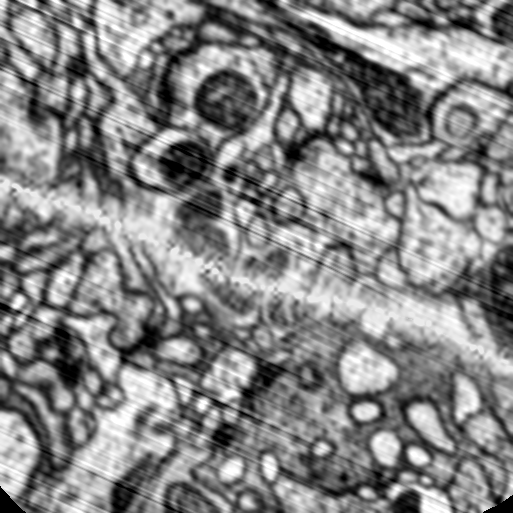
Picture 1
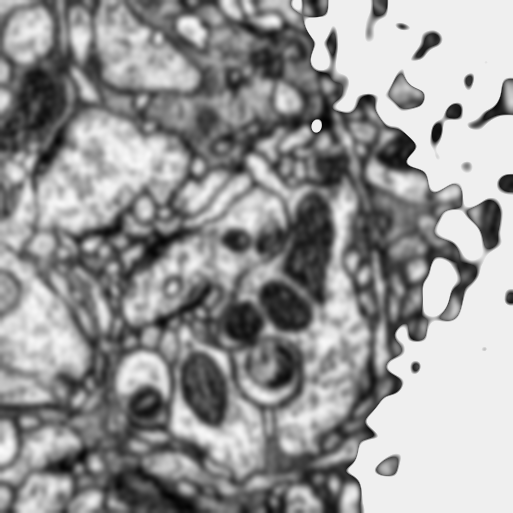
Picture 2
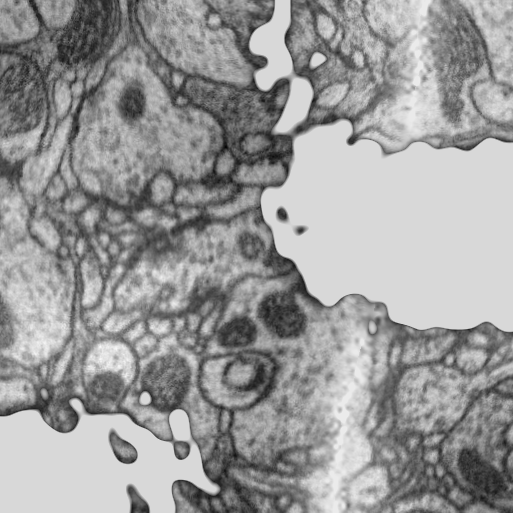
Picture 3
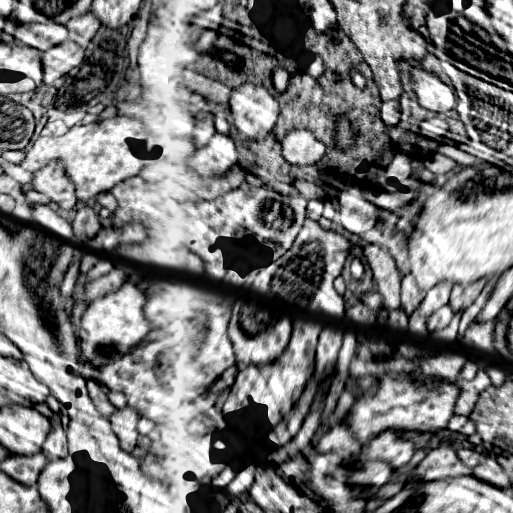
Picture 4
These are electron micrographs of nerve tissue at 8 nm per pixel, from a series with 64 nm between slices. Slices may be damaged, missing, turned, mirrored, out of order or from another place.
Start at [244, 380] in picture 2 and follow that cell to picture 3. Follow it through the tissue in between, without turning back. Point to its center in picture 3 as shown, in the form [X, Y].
[224, 397]

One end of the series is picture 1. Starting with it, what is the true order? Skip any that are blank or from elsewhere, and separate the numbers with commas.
1, 4, 2, 3

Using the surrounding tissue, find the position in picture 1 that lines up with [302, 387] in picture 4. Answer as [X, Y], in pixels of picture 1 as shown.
[103, 172]

